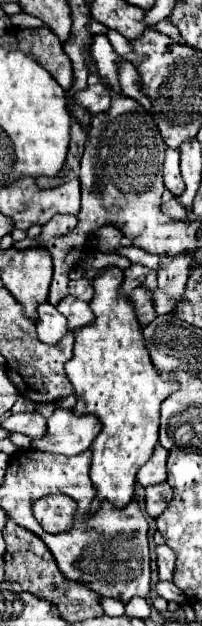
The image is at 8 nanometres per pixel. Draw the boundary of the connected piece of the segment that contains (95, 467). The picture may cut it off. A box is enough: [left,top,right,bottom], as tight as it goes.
[66,267,178,519]

